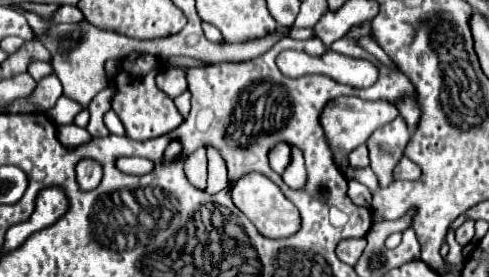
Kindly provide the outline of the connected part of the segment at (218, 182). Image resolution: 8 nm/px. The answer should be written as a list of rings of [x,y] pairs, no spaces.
[[[207,146],[206,154],[208,160],[208,178],[205,192],[217,194],[219,190],[223,190],[223,188],[229,186],[229,180],[227,180],[227,164],[223,162],[223,158],[215,149],[215,146]]]

